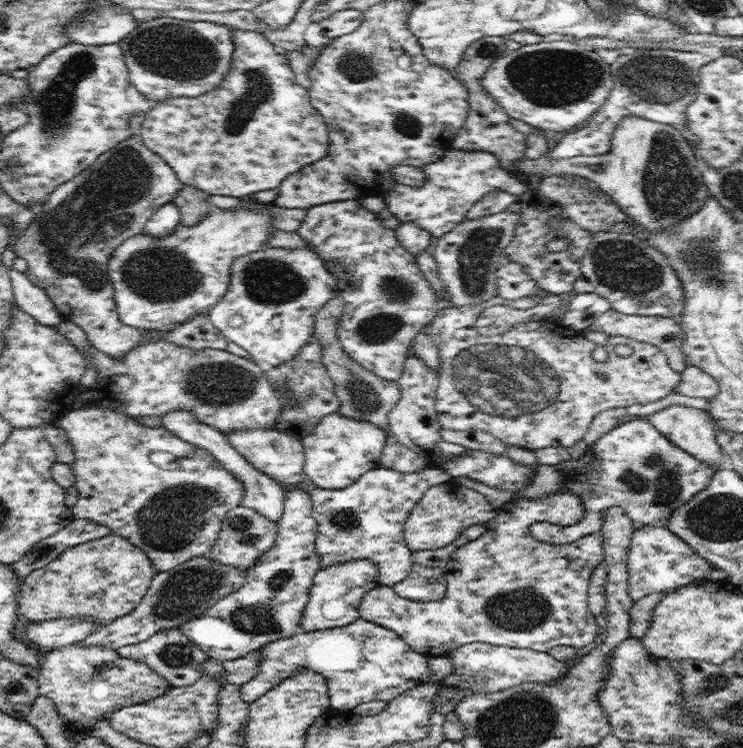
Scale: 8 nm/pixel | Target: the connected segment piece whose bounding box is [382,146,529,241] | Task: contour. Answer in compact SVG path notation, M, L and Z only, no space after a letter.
M451 146L445 150L445 155L432 164L421 167L427 174L427 182L422 186L410 186L393 182L393 188L383 194L387 209L400 220L401 223L416 223L430 232L433 241L442 235L449 233L450 230L456 228L463 220L466 219L468 211L476 204L484 195L494 192L495 190L503 190L509 192L515 197L527 192L528 182L520 177L514 177L499 163L499 158L484 152L483 150L458 150Z

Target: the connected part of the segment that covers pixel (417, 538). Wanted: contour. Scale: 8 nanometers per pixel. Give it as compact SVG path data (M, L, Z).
M454 481L431 486L424 491L406 519L403 532L406 546L412 551L442 548L450 544L468 526L487 526L498 510L490 506L489 500L483 494L470 488L460 488Z

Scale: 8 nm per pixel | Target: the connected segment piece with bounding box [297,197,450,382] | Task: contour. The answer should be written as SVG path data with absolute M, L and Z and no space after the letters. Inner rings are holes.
M358 197L310 207L307 211L307 215L304 217L302 224L300 225L300 228L298 228L297 233L324 261L326 270L328 270L333 278L336 279L338 295L343 298L343 312L338 320L338 325L336 325L336 334L338 334L338 340L340 340L340 344L342 344L344 352L350 355L356 362L359 362L363 366L362 368L366 368L366 371L372 372L374 376L384 378L384 380L397 382L404 372L405 360L411 354L411 345L413 344L414 337L422 331L422 327L426 327L430 321L434 321L438 312L450 306L449 298L441 297L438 293L435 293L433 284L418 268L419 264L415 260L415 256L410 251L407 251L406 248L400 244L400 241L397 240L395 230L383 226L380 219L378 219L378 215L370 212L367 208L364 208L359 203Z

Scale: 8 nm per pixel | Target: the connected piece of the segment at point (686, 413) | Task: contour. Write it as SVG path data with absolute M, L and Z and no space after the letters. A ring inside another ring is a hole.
M670 405L650 415L648 419L674 446L709 464L715 472L724 467L721 464L722 450L717 442L717 426L708 411L696 407Z

